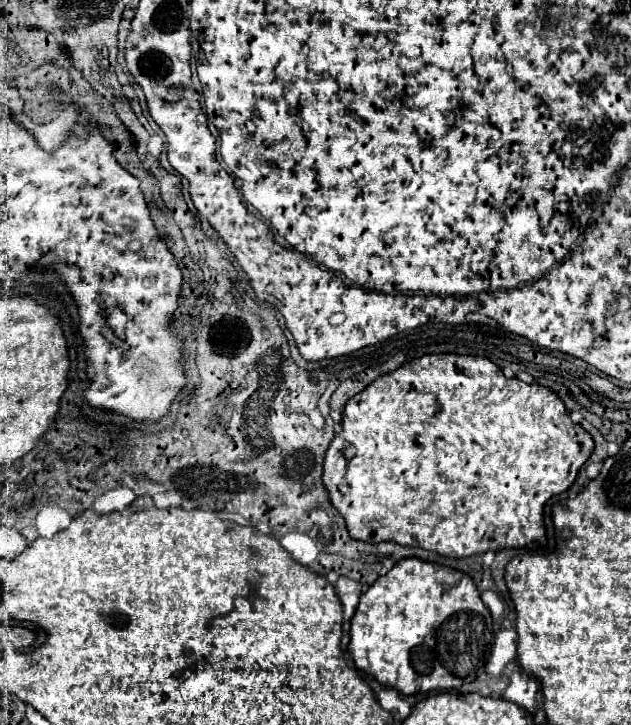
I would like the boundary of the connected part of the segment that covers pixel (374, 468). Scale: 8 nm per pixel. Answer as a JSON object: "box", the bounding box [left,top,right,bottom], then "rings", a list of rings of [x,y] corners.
{"box":[324,353,594,557],"rings":[[[440,353],[440,355],[422,355],[418,359],[410,359],[400,369],[380,375],[380,379],[372,381],[360,395],[348,399],[342,411],[342,431],[332,439],[326,455],[324,455],[324,487],[328,489],[330,503],[338,509],[338,513],[346,521],[348,533],[358,541],[368,543],[382,543],[394,541],[408,547],[422,547],[428,551],[436,551],[446,557],[470,557],[476,553],[486,551],[500,551],[508,547],[528,547],[536,549],[538,543],[546,541],[544,529],[544,505],[550,497],[566,491],[576,475],[578,469],[588,461],[594,449],[592,437],[576,423],[572,423],[564,403],[556,397],[554,391],[542,385],[526,385],[520,379],[508,379],[498,365],[494,365],[486,357],[472,357],[472,355],[454,355],[454,353]]]}

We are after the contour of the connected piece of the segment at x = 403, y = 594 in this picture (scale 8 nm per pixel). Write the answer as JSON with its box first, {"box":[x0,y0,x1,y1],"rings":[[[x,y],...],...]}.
{"box":[348,557,492,695],"rings":[[[416,557],[398,561],[358,603],[348,653],[356,669],[402,695],[444,691],[472,683],[490,657],[492,617],[474,581],[456,569]]]}

